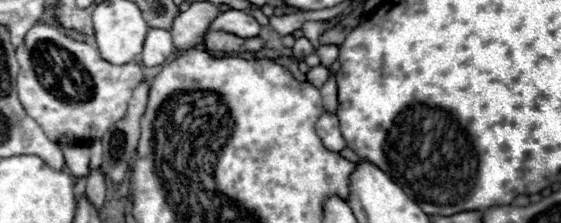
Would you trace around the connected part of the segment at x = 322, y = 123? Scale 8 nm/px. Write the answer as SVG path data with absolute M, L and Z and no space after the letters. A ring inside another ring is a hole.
M324 112L324 114L318 118L318 122L316 122L316 132L318 132L322 144L324 144L330 152L340 152L340 150L346 148L344 138L342 138L340 128L338 128L336 114Z

